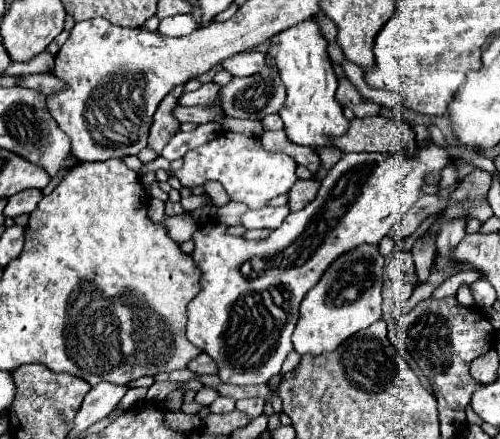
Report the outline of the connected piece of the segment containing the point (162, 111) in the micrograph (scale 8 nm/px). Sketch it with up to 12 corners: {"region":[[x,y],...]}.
{"region":[[177,87],[159,103],[147,147],[161,155],[163,147],[181,127],[171,115],[181,97]]}

